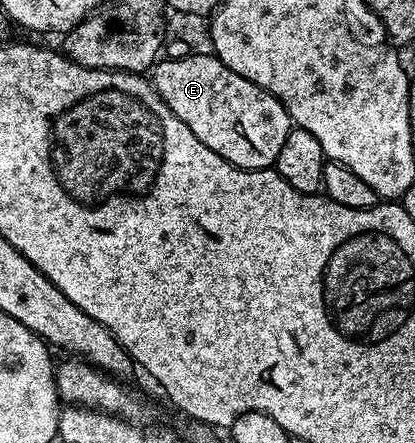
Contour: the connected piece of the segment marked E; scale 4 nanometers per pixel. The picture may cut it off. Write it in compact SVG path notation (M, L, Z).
M193 52L184 59L159 61L153 67L152 81L164 104L168 104L168 108L172 108L172 112L180 116L188 128L192 128L194 135L224 160L242 170L268 170L277 163L280 148L284 148L284 140L288 140L288 132L292 128L284 104L280 104L280 100L264 88L252 84L252 80L244 80L244 76L232 72L232 68L225 66L213 53Z

